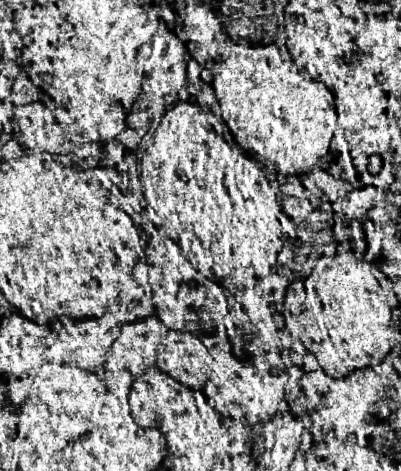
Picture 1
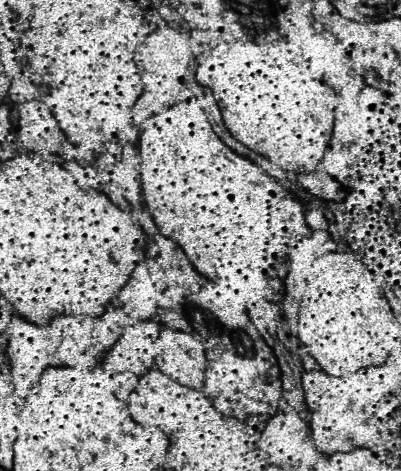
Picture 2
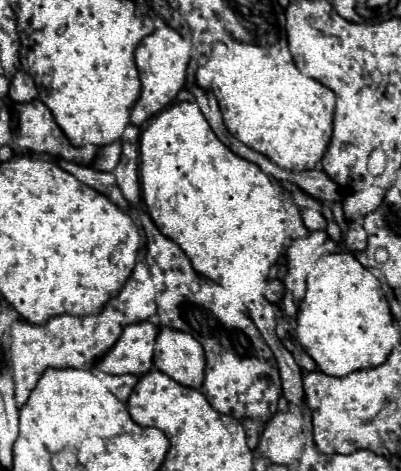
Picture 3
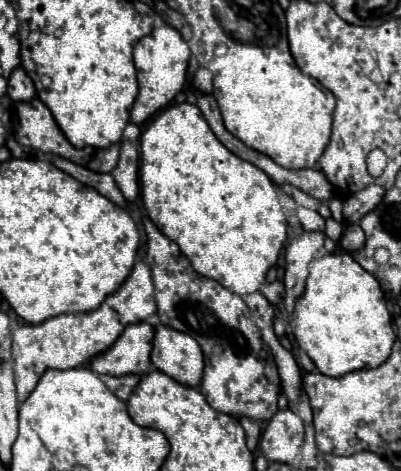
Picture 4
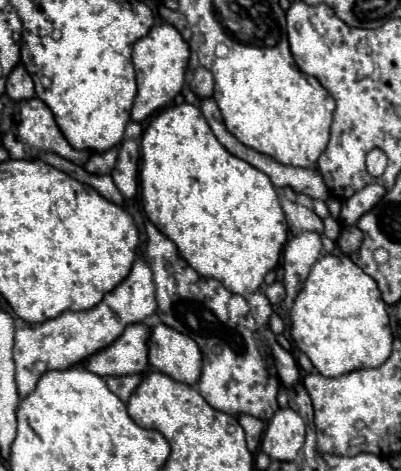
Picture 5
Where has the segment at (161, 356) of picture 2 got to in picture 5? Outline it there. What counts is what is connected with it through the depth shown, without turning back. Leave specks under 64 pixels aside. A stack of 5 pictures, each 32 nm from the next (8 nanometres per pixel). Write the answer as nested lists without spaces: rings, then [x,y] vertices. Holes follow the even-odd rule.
[[[156,324],[150,330],[148,362],[156,370],[186,384],[198,382],[202,370],[198,344],[190,336],[168,328],[166,324]]]

